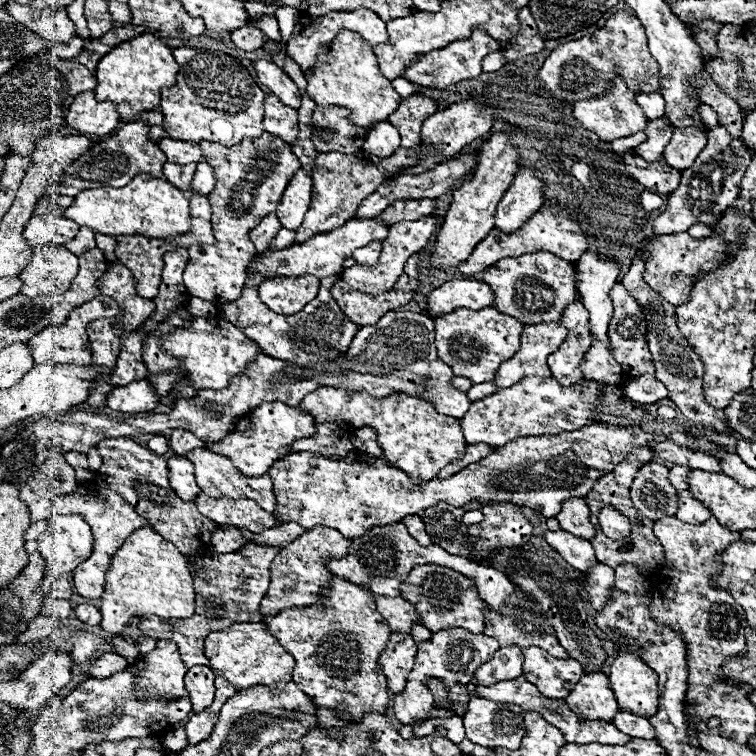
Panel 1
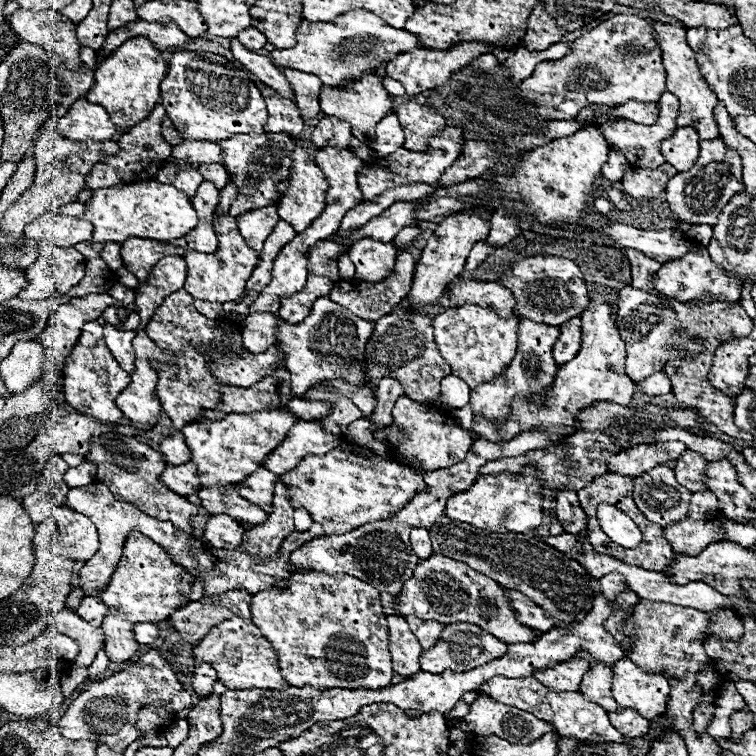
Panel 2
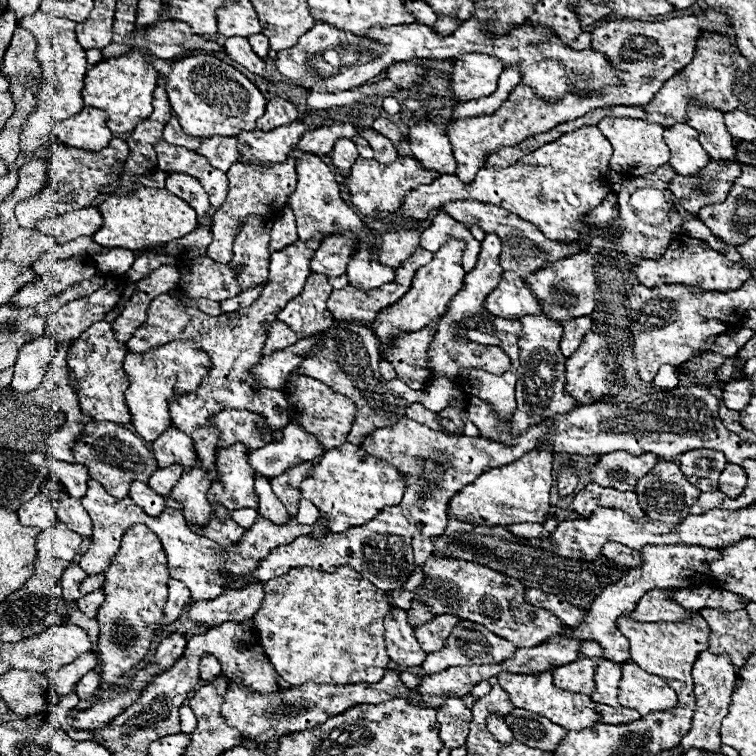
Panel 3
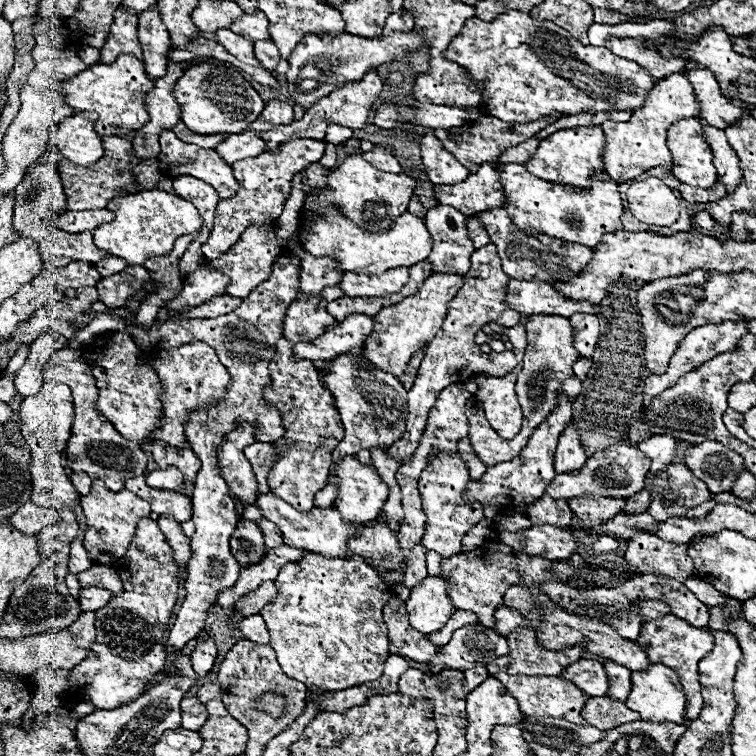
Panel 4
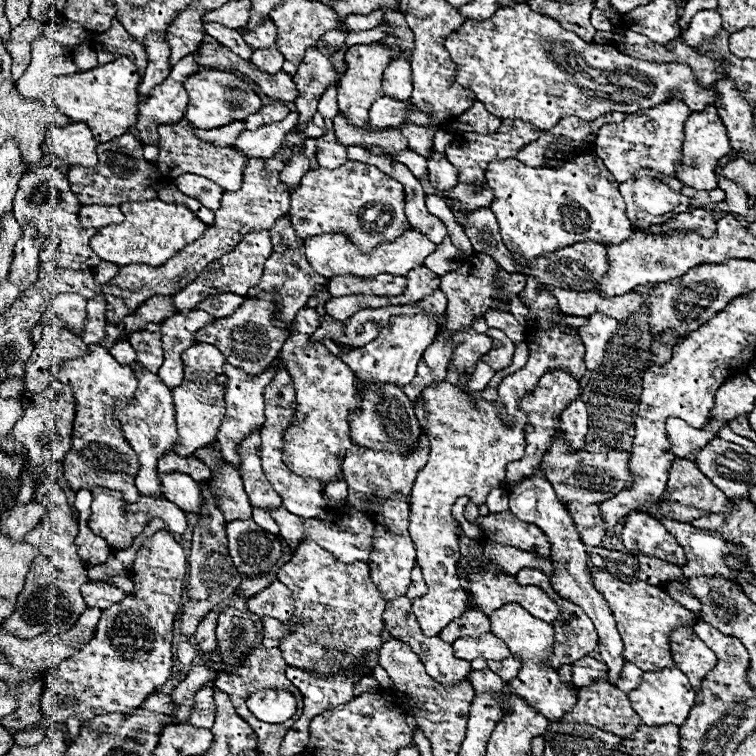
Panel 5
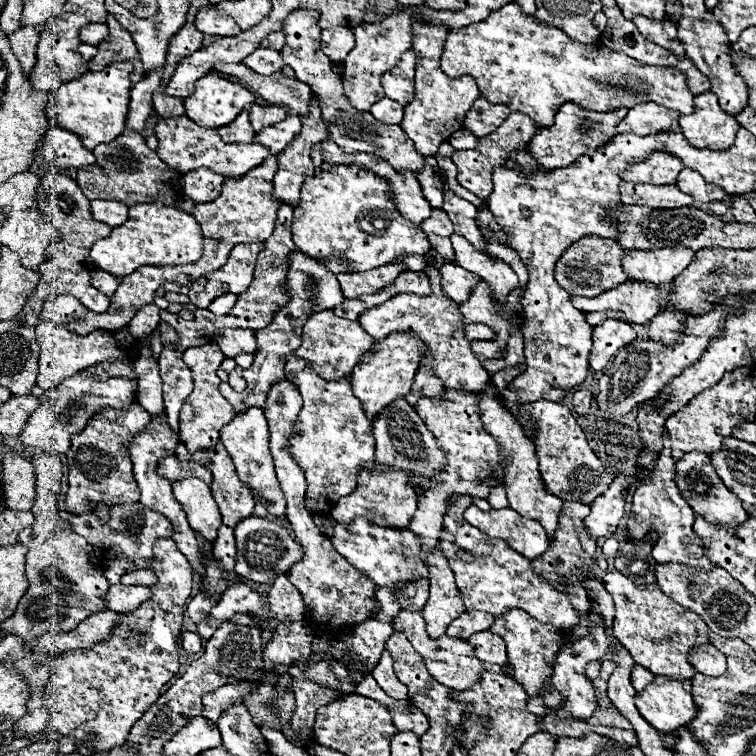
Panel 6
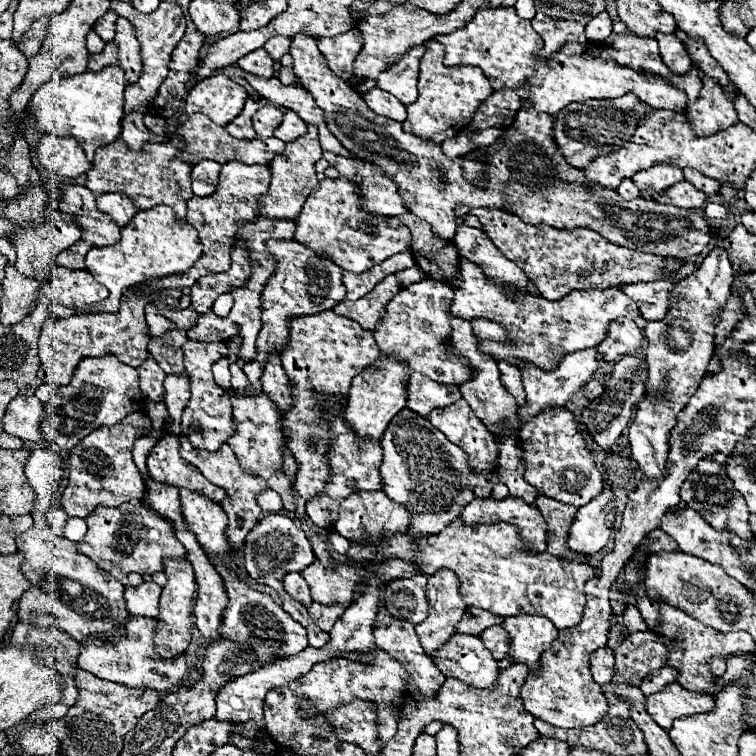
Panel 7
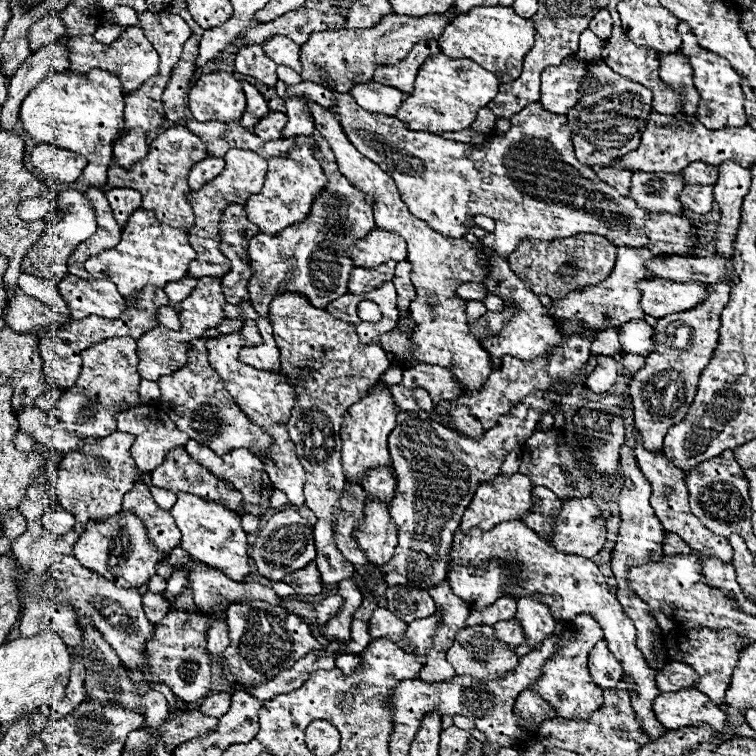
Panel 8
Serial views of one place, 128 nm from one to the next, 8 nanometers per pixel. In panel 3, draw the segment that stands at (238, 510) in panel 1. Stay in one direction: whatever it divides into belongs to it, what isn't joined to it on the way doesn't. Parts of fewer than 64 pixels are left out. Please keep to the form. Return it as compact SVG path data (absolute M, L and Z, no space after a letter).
M232 444L216 452L216 466L220 472L220 488L208 490L210 502L220 502L228 510L256 508L258 496L254 492L254 470L248 464L244 444Z

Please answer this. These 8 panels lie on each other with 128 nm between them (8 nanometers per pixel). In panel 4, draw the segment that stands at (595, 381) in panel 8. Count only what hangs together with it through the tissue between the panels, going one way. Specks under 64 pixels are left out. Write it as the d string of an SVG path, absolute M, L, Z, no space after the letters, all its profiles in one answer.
M574 420L564 428L564 432L558 440L554 466L556 466L556 472L562 474L562 472L574 472L574 470L582 468L584 462L586 462L586 454L584 454L584 448L580 444L578 426Z

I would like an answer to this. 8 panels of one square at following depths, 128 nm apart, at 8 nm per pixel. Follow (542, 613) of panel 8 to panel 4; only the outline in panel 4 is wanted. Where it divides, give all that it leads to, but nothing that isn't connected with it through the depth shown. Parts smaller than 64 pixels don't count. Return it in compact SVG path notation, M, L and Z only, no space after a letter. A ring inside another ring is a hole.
M498 606L496 612L494 612L494 618L496 618L494 630L504 638L508 638L518 628L528 628L530 626L528 618L522 616L520 610L512 610L512 608L506 608L506 606ZM498 674L498 680L518 700L518 706L526 716L550 716L574 724L586 724L580 712L588 696L574 684L568 684L568 680L562 680L560 676L510 676L510 674Z

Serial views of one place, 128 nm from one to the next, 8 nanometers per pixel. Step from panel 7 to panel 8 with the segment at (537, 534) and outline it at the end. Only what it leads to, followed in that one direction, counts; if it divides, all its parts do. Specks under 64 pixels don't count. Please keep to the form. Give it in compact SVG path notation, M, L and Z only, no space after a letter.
M516 472L512 476L498 474L492 482L478 484L472 502L464 510L464 516L460 522L462 532L470 532L470 528L482 528L482 530L494 528L494 524L500 524L502 520L518 520L526 510L530 510L532 488L534 488L532 482L526 476L522 476L520 472Z

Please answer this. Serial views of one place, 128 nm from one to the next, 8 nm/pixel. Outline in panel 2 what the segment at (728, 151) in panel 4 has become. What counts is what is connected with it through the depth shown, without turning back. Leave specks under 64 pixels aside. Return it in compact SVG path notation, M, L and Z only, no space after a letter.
M652 12L650 14L652 20L662 22L662 24L654 24L656 30L656 38L658 44L662 46L662 60L664 60L664 68L666 68L666 90L676 94L680 100L680 114L678 114L678 126L692 126L696 128L700 140L714 140L718 138L718 124L714 118L714 108L718 104L716 94L708 88L708 84L702 80L698 66L696 66L696 56L690 50L690 46L686 44L686 28L684 24L680 24L676 18L666 16L662 12Z

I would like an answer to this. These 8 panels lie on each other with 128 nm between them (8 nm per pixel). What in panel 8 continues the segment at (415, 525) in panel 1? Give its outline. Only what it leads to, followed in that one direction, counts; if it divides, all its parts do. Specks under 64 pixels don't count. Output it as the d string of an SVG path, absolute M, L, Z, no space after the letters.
M410 586L388 588L386 602L388 602L388 610L406 622L426 618L426 616L434 614L434 610L436 610L436 604L426 590L418 590L418 588L410 588Z

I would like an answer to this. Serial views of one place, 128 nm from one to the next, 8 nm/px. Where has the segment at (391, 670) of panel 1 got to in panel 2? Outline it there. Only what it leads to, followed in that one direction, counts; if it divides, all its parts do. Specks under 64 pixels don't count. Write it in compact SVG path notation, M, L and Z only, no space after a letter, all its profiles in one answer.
M386 616L388 634L390 634L390 654L394 672L400 676L414 676L418 672L418 658L422 654L422 646L416 636L410 632L406 620L402 616Z

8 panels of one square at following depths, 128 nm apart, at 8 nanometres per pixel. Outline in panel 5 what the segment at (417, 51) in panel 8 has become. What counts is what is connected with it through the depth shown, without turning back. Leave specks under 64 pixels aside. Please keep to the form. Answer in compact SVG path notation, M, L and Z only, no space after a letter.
M406 58L392 60L392 64L384 70L382 90L390 98L410 100L410 96L412 96L412 70L410 70L410 62Z

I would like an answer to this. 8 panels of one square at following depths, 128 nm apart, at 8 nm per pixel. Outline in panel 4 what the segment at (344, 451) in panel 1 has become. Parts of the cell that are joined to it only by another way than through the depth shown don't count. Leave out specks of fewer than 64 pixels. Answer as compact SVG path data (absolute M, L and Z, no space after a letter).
M254 442L254 444L244 448L244 454L250 460L250 464L254 468L254 474L256 474L256 482L258 482L258 492L256 494L270 492L270 488L266 484L266 476L272 468L272 462L278 458L278 450L270 448L270 444L266 444L266 442Z

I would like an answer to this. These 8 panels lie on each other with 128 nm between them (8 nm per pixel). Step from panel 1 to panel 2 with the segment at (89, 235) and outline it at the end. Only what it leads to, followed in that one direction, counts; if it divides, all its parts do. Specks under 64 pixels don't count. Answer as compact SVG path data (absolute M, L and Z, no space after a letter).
M90 240L90 242L76 244L74 248L78 248L78 252L82 252L86 258L100 258L104 244L98 244L98 242L92 242L92 240Z

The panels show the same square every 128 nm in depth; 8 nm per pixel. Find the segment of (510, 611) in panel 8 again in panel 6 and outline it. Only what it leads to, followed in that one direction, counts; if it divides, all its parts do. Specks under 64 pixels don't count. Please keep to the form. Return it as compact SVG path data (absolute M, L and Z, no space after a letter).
M466 610L460 618L456 618L446 634L452 636L452 638L462 638L462 640L468 640L472 634L476 632L484 632L484 630L490 630L494 624L494 616L490 616L488 612L474 612L474 610Z

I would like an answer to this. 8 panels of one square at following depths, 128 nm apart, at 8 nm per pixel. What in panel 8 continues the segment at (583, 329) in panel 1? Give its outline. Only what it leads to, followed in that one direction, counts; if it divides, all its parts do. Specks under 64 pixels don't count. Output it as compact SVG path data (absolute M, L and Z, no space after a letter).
M630 320L620 326L620 344L624 352L648 356L654 352L654 328L646 320Z

